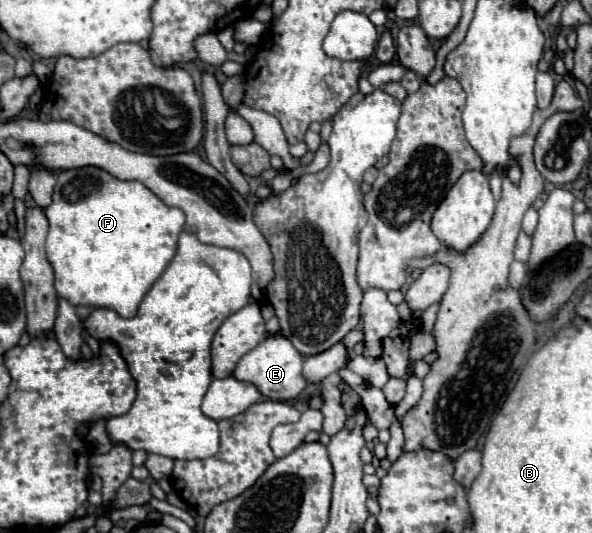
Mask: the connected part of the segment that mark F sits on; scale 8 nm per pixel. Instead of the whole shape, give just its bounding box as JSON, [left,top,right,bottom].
[45,167,185,317]

